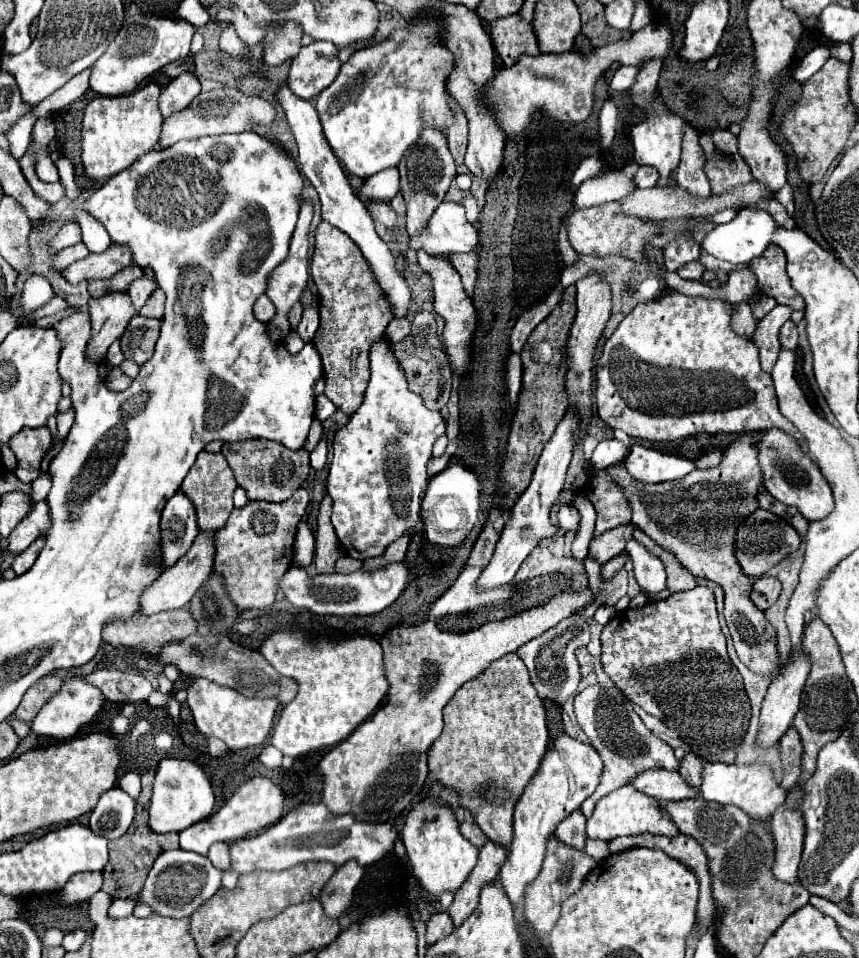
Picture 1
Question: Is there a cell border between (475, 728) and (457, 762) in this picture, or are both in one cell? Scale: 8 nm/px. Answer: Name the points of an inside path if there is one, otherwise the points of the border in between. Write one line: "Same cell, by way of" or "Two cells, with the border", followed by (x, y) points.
Same cell, by way of (481, 753)

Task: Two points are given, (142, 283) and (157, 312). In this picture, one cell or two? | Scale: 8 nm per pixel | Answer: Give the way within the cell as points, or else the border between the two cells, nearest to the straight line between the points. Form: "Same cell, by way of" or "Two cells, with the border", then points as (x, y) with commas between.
Two cells, with the border (138, 314), (139, 310), (141, 310), (141, 308), (147, 303), (147, 300), (151, 297), (151, 294), (158, 287)

